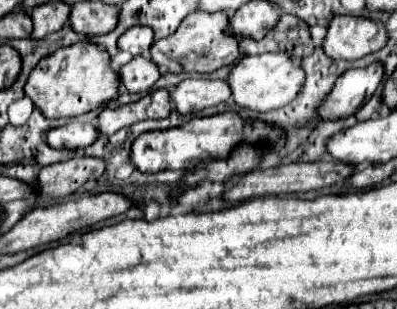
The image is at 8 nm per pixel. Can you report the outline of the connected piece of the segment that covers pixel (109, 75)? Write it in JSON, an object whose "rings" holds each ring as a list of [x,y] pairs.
{"rings":[[[79,41],[71,47],[57,49],[51,57],[43,57],[27,79],[25,95],[31,97],[47,119],[77,117],[119,97],[119,73],[111,69],[105,49],[91,41]]]}

